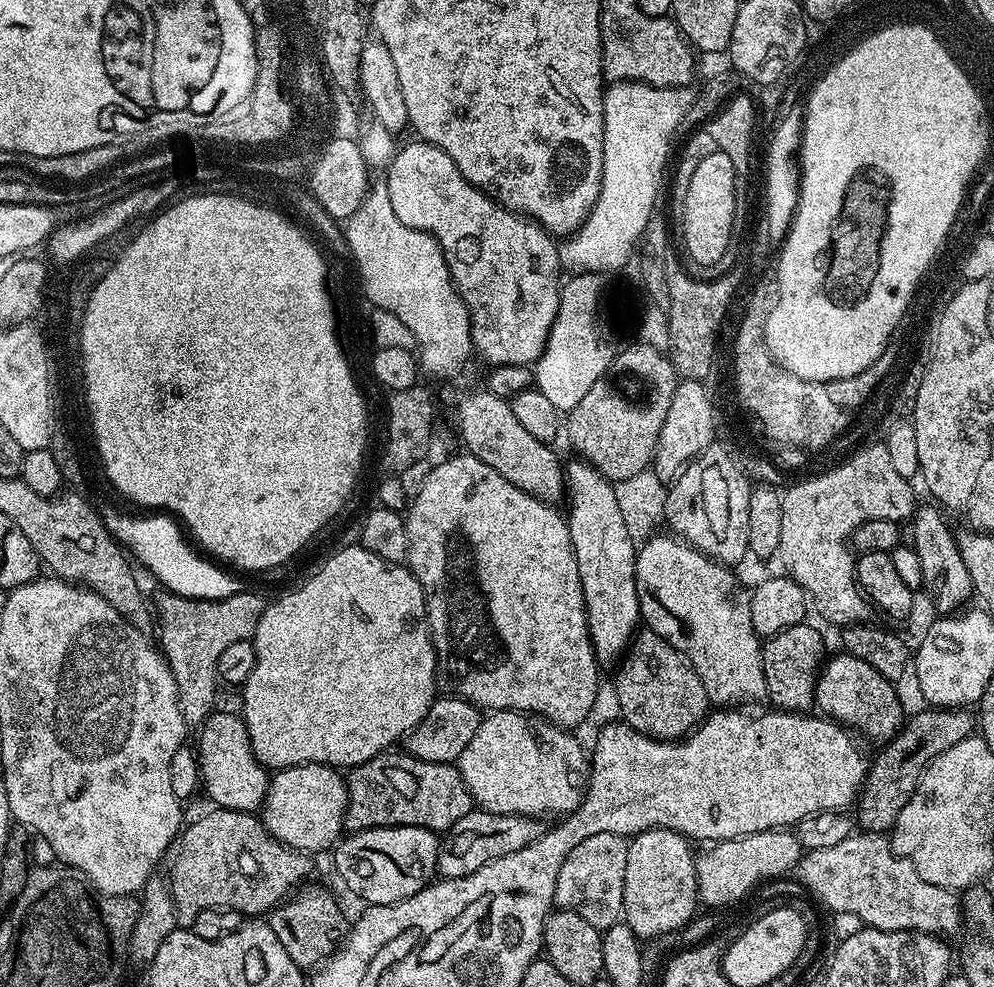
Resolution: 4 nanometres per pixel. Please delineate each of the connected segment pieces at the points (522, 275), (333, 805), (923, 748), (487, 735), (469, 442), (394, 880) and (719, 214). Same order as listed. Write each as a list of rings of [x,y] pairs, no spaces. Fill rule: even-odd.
[[[419,138],[413,141],[413,144],[408,144],[405,148],[403,145],[393,155],[386,168],[390,206],[394,206],[394,214],[398,222],[419,232],[428,232],[439,240],[456,291],[468,307],[475,355],[477,357],[480,355],[488,366],[535,365],[540,355],[544,353],[548,336],[552,332],[560,309],[562,280],[559,280],[556,275],[561,275],[562,269],[557,241],[551,232],[547,232],[536,221],[521,216],[518,212],[511,212],[509,208],[503,208],[482,190],[466,182],[458,166],[454,166],[454,158],[450,158],[446,150]]]
[[[299,764],[279,769],[269,779],[268,793],[262,805],[262,819],[266,830],[278,842],[290,846],[299,852],[315,854],[333,847],[345,831],[344,819],[348,809],[348,782],[337,769],[328,764]]]
[[[928,706],[923,710],[925,712],[916,712],[913,716],[911,713],[900,725],[900,731],[881,747],[884,749],[868,765],[868,777],[854,804],[854,816],[863,831],[891,833],[898,814],[902,814],[902,806],[910,802],[910,794],[914,794],[929,762],[938,758],[942,750],[950,750],[954,742],[962,742],[973,735],[978,724],[977,717],[973,713],[971,716],[968,708]]]
[[[492,710],[481,719],[478,734],[470,738],[470,746],[462,750],[458,767],[473,801],[483,811],[515,816],[563,818],[573,812],[584,800],[588,787],[590,756],[580,745],[580,740],[571,731],[527,712]]]
[[[487,390],[464,392],[456,400],[456,428],[465,444],[467,455],[476,456],[486,466],[498,470],[502,478],[514,482],[522,490],[532,493],[540,500],[556,502],[566,492],[566,468],[551,451],[549,445],[533,438],[522,422],[518,422],[511,403],[498,394]]]
[[[364,828],[361,832],[345,835],[335,845],[336,872],[354,895],[365,900],[365,905],[402,902],[418,894],[418,890],[425,888],[437,875],[440,842],[441,837],[429,828]]]
[[[720,151],[702,158],[702,162],[695,167],[694,176],[690,180],[682,213],[684,252],[686,256],[701,263],[704,268],[710,268],[712,264],[718,262],[722,254],[726,253],[726,246],[730,245],[728,224],[732,224],[738,203],[736,183],[738,183],[738,177],[734,165],[726,154]]]

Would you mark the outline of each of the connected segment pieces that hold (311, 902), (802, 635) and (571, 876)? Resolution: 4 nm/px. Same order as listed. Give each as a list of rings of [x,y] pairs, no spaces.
[[[311,884],[293,892],[266,916],[266,922],[274,930],[278,942],[282,942],[286,954],[290,954],[302,970],[312,970],[323,964],[344,943],[350,927],[350,920],[344,917],[339,902],[326,889]]]
[[[811,623],[791,624],[783,628],[778,634],[767,637],[763,641],[764,677],[766,678],[766,696],[772,699],[777,709],[785,712],[808,712],[813,707],[816,698],[816,677],[825,663],[824,640],[816,628],[811,628]]]
[[[594,834],[586,842],[578,842],[566,862],[558,870],[555,903],[560,908],[570,908],[586,918],[590,926],[606,929],[621,923],[624,915],[624,875],[628,840],[614,834]]]

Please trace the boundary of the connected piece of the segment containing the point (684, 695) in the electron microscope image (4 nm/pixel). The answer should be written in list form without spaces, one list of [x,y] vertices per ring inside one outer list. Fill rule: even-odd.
[[[641,631],[633,639],[619,668],[616,700],[624,715],[621,716],[623,723],[629,724],[635,732],[645,732],[656,740],[677,741],[693,731],[708,715],[710,701],[698,674],[684,653],[674,650],[674,646],[658,634]]]

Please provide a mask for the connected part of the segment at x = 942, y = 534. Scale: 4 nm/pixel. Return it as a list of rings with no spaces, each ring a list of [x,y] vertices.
[[[921,503],[914,513],[910,547],[918,554],[922,566],[923,595],[928,595],[929,602],[940,611],[937,613],[956,614],[965,607],[963,604],[968,599],[971,601],[974,596],[970,570],[966,570],[966,562],[962,562],[957,537],[954,532],[952,536],[951,526],[944,521],[945,513],[935,503],[927,503]]]

